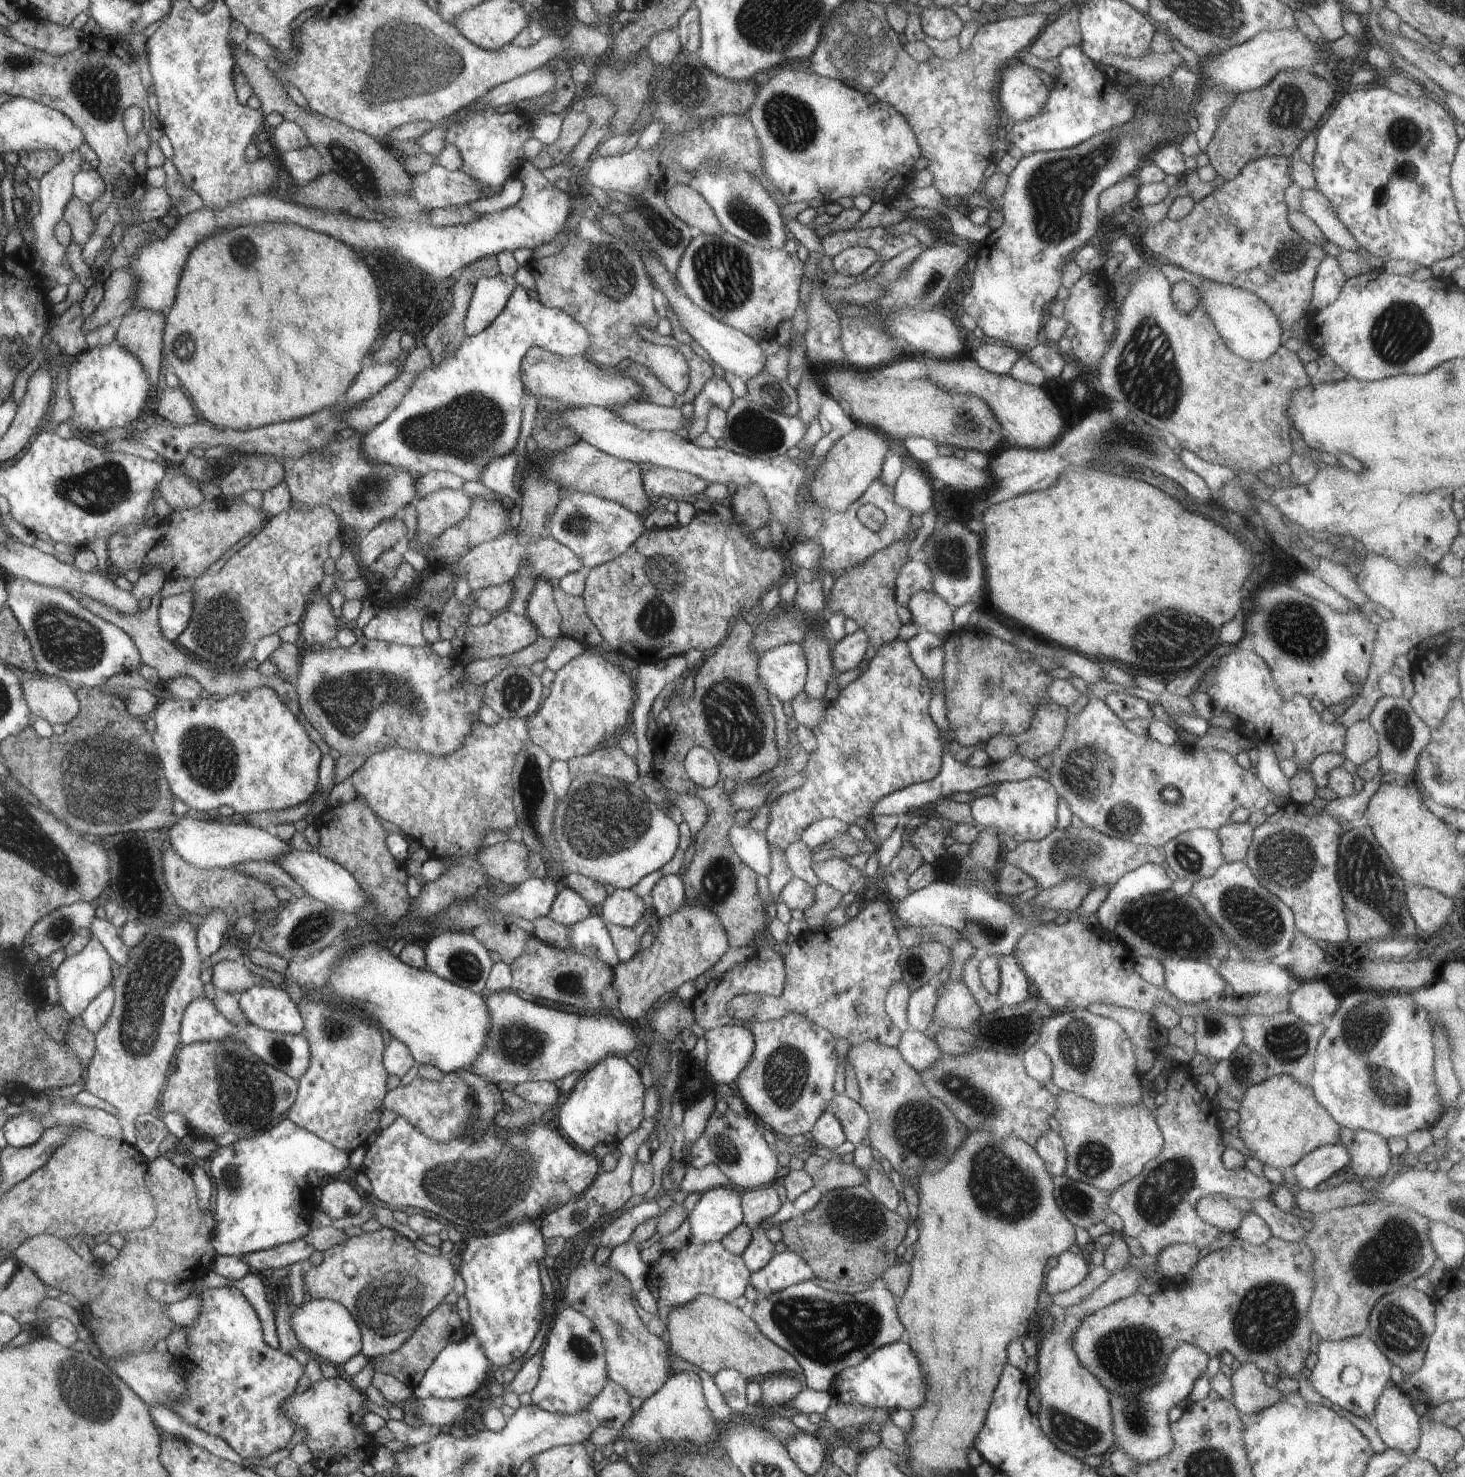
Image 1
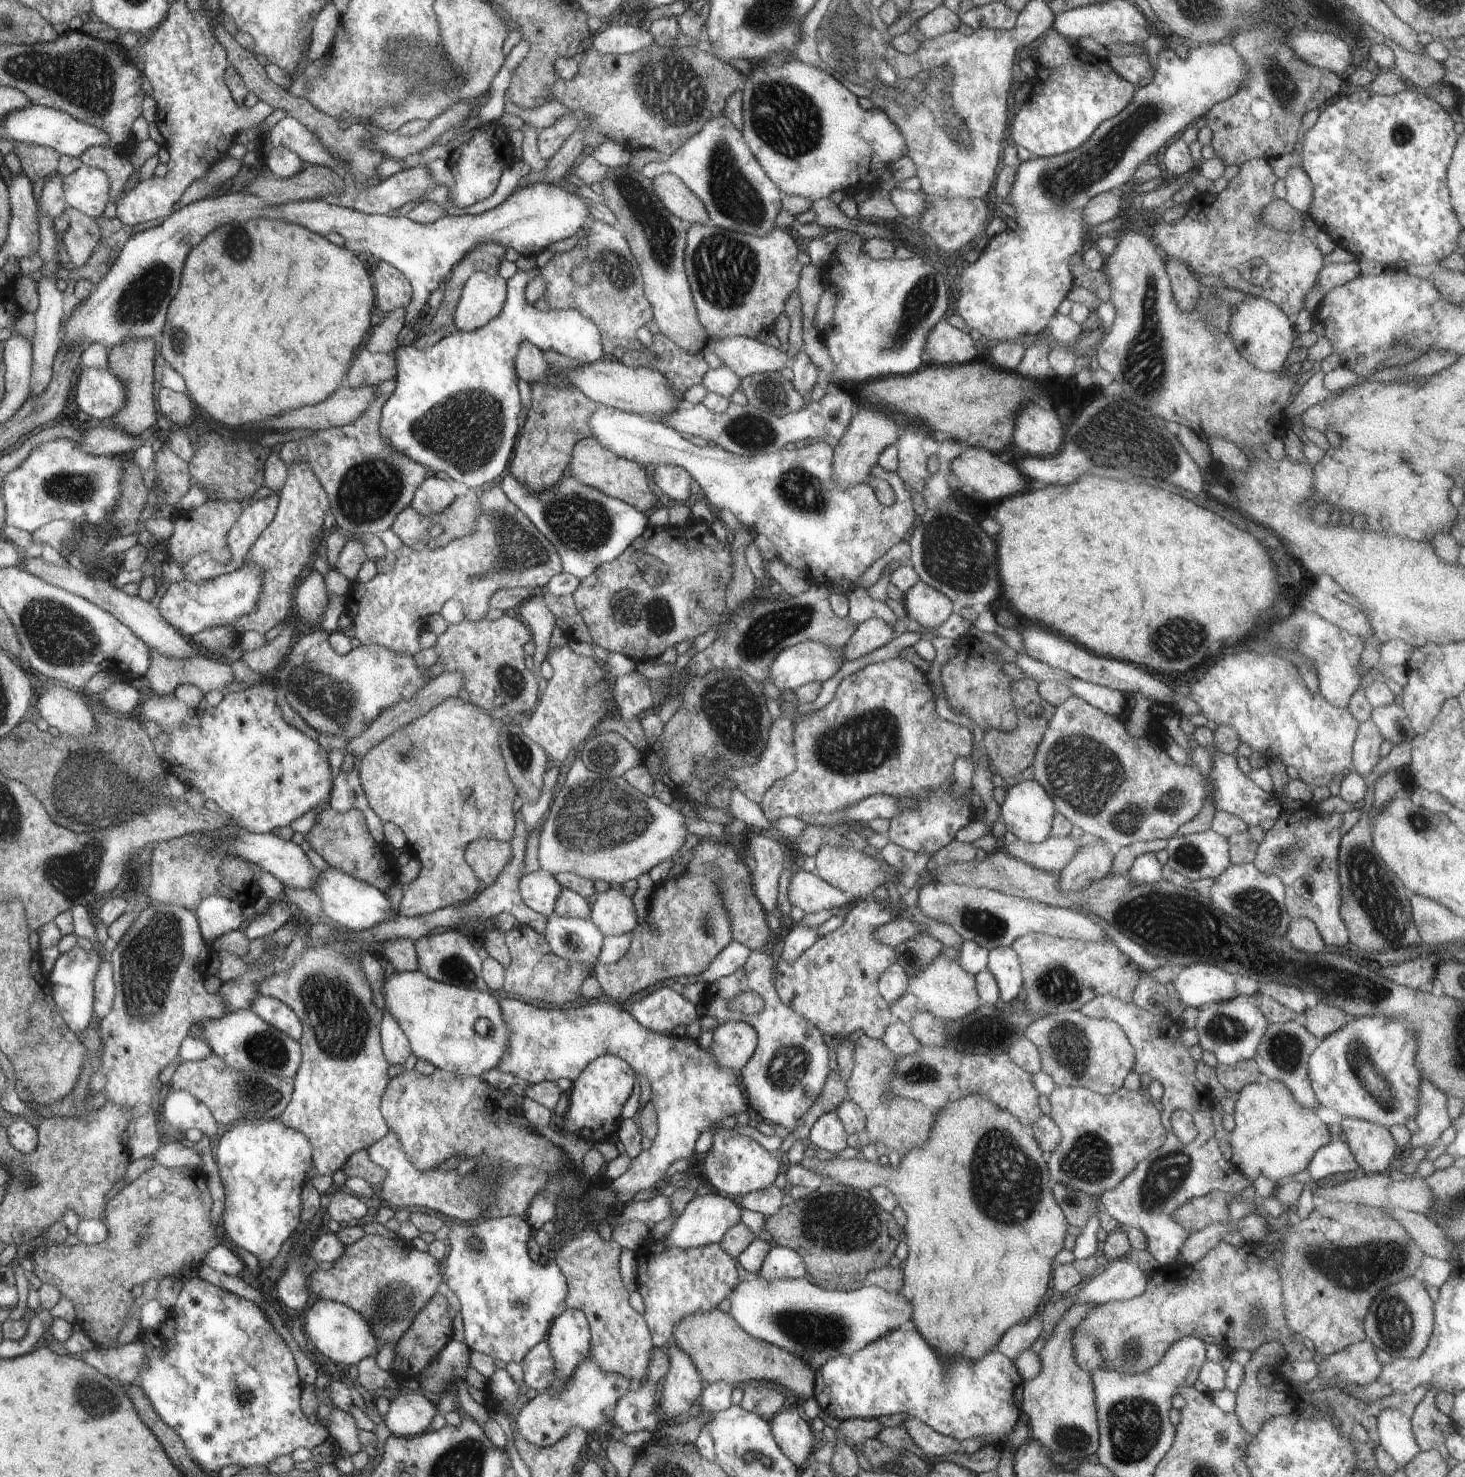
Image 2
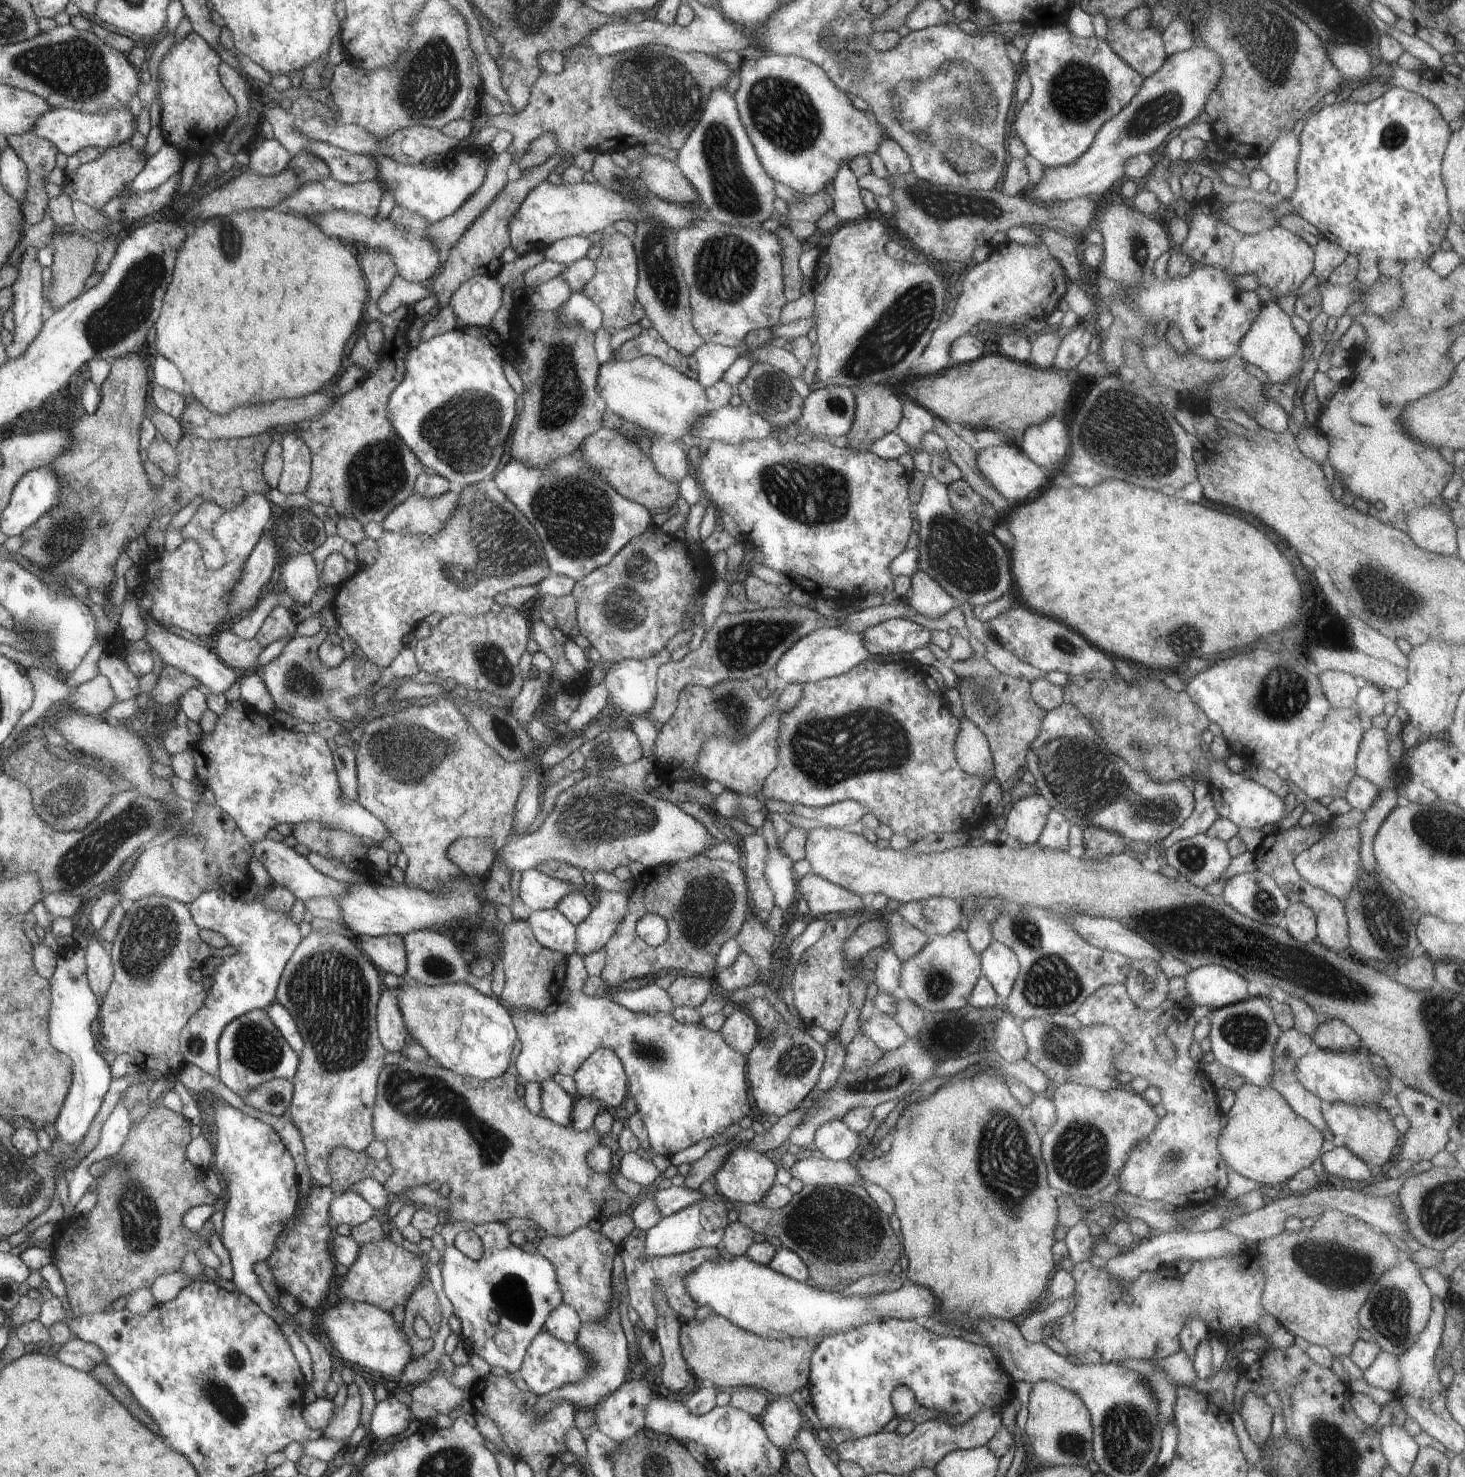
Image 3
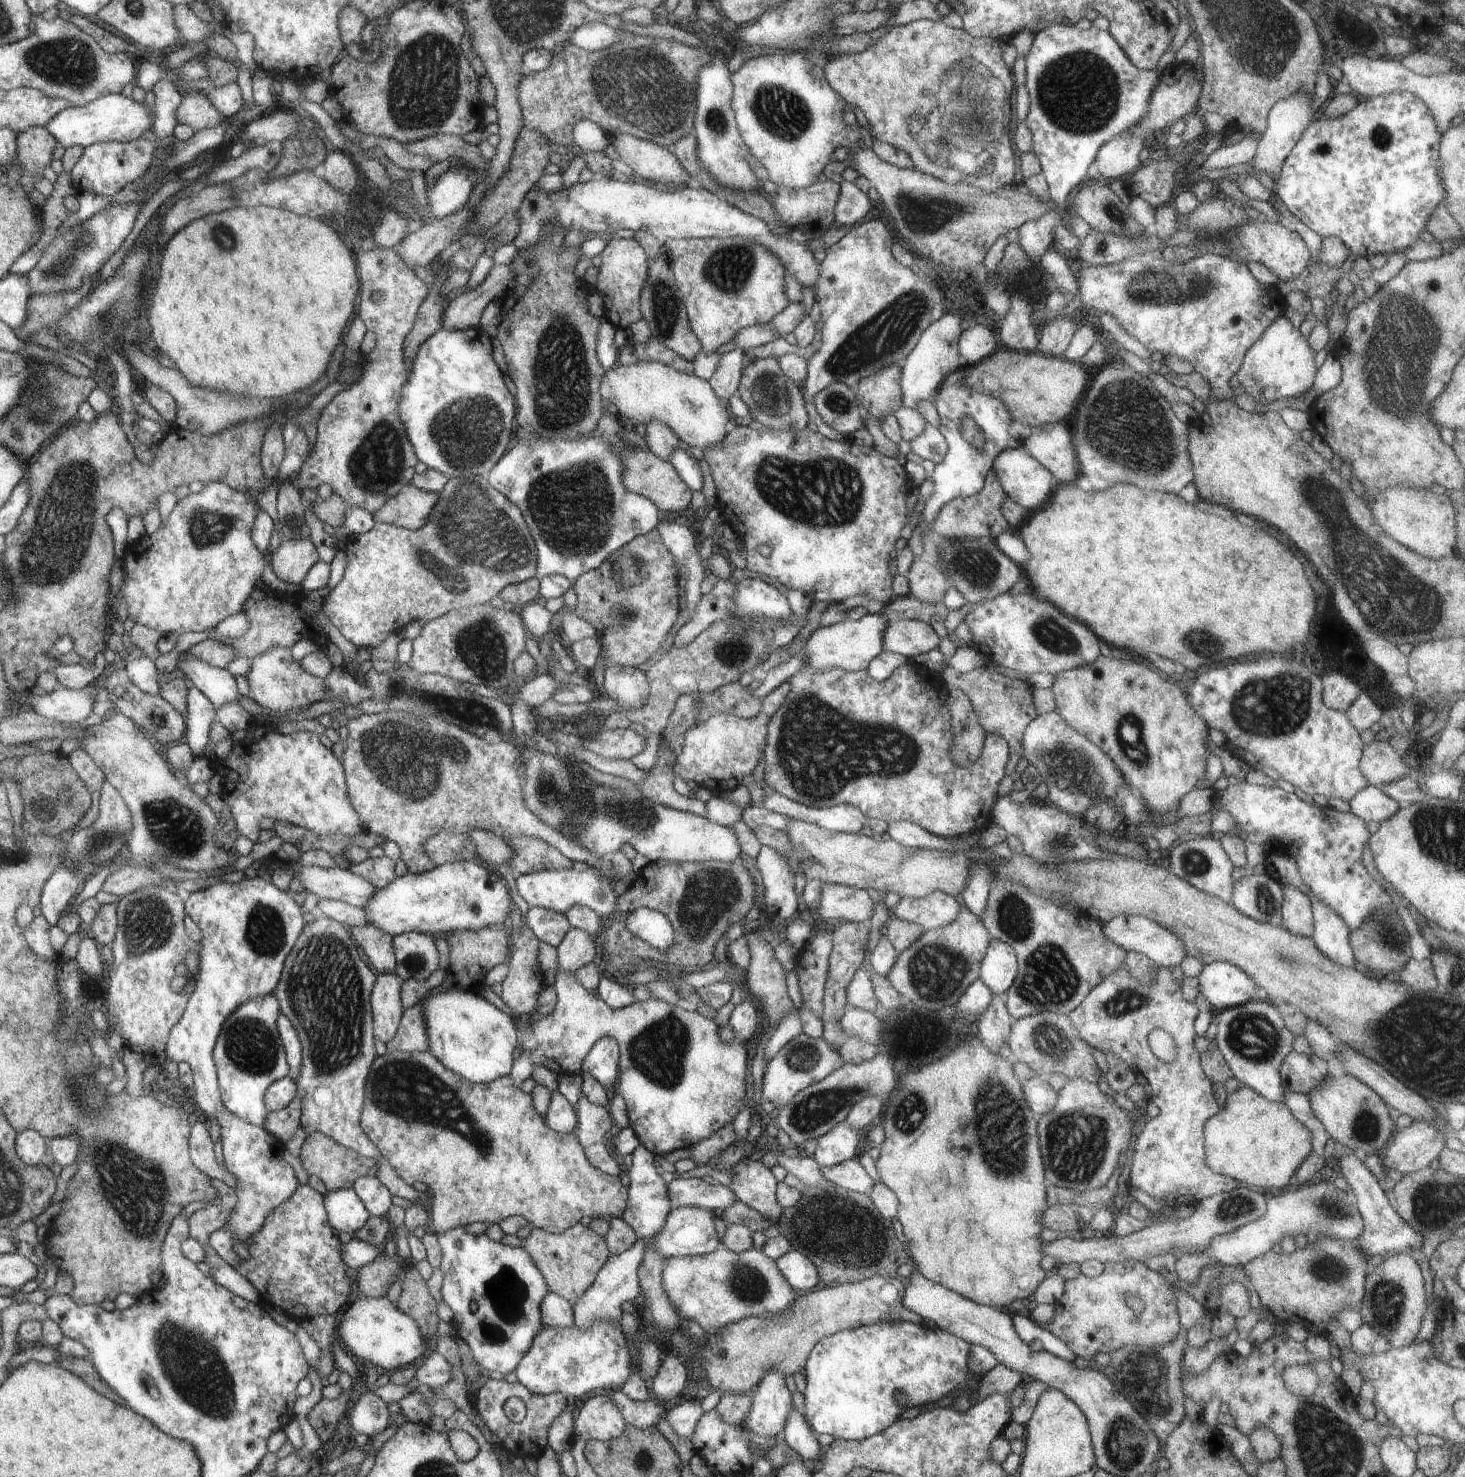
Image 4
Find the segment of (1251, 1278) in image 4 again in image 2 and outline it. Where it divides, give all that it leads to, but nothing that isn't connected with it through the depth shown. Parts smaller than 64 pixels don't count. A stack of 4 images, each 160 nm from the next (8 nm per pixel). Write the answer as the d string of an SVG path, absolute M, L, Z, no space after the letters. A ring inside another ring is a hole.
M1332 1201L1318 1202L1318 1205L1307 1218L1298 1222L1298 1224L1290 1225L1288 1232L1284 1238L1280 1240L1280 1244L1283 1246L1283 1259L1279 1271L1283 1284L1285 1317L1288 1326L1296 1334L1303 1336L1303 1338L1310 1338L1315 1344L1315 1350L1320 1352L1322 1356L1331 1355L1352 1343L1366 1339L1367 1336L1364 1326L1365 1316L1376 1295L1380 1291L1383 1291L1386 1286L1396 1284L1399 1280L1419 1276L1419 1268L1422 1259L1425 1257L1425 1254L1420 1250L1416 1242L1414 1242L1414 1239L1407 1233L1407 1230L1398 1221L1395 1221L1384 1209L1343 1202L1333 1203Z

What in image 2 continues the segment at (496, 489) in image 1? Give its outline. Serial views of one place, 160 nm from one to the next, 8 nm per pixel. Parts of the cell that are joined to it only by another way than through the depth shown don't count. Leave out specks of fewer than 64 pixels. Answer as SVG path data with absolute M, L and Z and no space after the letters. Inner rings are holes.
M510 473L501 478L498 486L559 551L563 572L551 578L544 588L556 596L572 595L583 578L600 565L614 561L647 530L648 518L643 511L582 484L568 473L556 487L541 493L532 493Z

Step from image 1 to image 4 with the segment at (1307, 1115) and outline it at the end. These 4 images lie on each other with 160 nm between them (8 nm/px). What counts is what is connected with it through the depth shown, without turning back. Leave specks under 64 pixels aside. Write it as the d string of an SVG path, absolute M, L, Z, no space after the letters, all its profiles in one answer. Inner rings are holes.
M1241 1085L1228 1094L1226 1105L1204 1125L1207 1165L1252 1188L1291 1185L1296 1169L1313 1152L1312 1133L1282 1102L1264 1098L1252 1087Z

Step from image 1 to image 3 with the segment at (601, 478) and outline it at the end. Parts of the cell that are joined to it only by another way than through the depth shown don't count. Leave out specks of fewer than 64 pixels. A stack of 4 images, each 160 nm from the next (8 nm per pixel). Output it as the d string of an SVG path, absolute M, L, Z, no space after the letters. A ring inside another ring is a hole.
M600 428L584 440L578 451L587 460L587 464L594 467L624 498L640 503L648 510L660 511L660 508L674 504L680 497L678 484L660 475L655 463L642 454L634 441L618 431Z

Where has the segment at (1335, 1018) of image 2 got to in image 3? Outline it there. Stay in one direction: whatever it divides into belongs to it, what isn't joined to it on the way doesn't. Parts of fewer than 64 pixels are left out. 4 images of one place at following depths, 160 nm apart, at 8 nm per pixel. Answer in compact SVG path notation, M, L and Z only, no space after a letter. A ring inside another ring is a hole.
M1326 1019L1316 1027L1311 1034L1315 1047L1326 1050L1341 1051L1354 1049L1357 1051L1363 1046L1356 1031L1338 1019Z

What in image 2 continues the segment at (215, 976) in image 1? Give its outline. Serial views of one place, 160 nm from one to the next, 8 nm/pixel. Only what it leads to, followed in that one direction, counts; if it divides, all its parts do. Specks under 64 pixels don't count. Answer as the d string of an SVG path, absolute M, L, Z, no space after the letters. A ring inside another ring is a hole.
M309 939L302 956L286 974L270 975L259 986L260 994L277 998L287 1003L303 1021L303 1036L298 1040L302 1044L302 1067L294 1076L294 1096L287 1108L283 1110L282 1116L277 1118L277 1120L282 1121L286 1126L299 1130L310 1139L311 1145L314 1147L313 1167L317 1170L318 1175L334 1174L342 1165L346 1164L347 1158L353 1152L370 1148L370 1146L390 1132L390 1127L384 1120L380 1110L380 1103L388 1086L388 1068L390 1068L388 1059L384 1054L384 1046L382 1045L382 1012L372 1002L372 990L370 990L370 984L368 984L362 968L360 968L360 957L356 956L356 953L353 953L345 944L342 944L342 940Z

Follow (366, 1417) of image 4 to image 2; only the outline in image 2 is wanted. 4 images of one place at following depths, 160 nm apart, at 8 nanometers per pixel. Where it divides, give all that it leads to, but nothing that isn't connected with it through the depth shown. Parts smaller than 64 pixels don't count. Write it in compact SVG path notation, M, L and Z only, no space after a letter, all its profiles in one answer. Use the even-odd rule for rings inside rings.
M403 1390L391 1401L390 1409L385 1415L386 1421L384 1422L392 1435L407 1438L413 1437L428 1430L432 1418L438 1414L436 1407L436 1401L424 1396L420 1390L409 1392Z

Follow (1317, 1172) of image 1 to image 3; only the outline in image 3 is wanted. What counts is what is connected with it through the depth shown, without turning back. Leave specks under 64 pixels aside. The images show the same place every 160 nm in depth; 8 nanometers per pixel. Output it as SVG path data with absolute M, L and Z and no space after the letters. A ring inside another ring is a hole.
M1334 1147L1320 1155L1319 1159L1326 1172L1334 1172L1344 1180L1357 1180L1361 1186L1372 1184L1371 1167L1348 1147Z

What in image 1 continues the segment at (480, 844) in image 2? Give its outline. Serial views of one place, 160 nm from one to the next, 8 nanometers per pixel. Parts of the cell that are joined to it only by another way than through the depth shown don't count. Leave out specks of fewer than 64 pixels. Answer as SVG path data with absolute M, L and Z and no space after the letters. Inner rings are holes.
M506 840L493 846L481 847L475 860L482 864L492 883L499 881L514 886L533 878L528 870L528 854L528 848L522 843Z

